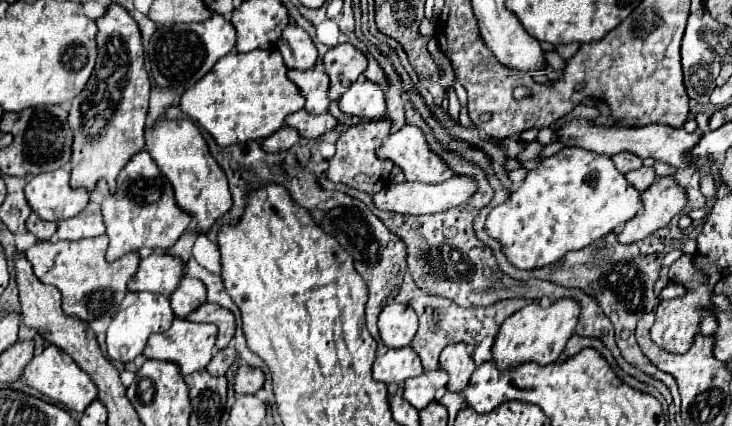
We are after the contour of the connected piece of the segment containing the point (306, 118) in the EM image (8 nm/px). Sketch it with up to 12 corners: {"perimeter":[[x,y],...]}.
{"perimeter":[[306,110],[286,118],[300,136],[316,140],[338,126],[332,114],[312,116]]}

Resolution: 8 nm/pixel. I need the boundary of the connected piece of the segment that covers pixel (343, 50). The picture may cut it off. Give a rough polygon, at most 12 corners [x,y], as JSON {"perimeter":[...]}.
{"perimeter":[[356,46],[326,52],[330,100],[364,74],[368,60]]}

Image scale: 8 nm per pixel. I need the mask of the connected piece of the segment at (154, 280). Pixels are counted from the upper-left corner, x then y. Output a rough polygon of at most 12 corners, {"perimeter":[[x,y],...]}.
{"perimeter":[[168,252],[140,260],[132,292],[170,296],[184,276],[184,260]]}

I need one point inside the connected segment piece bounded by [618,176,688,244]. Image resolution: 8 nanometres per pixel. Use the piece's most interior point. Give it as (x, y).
(665, 198)

